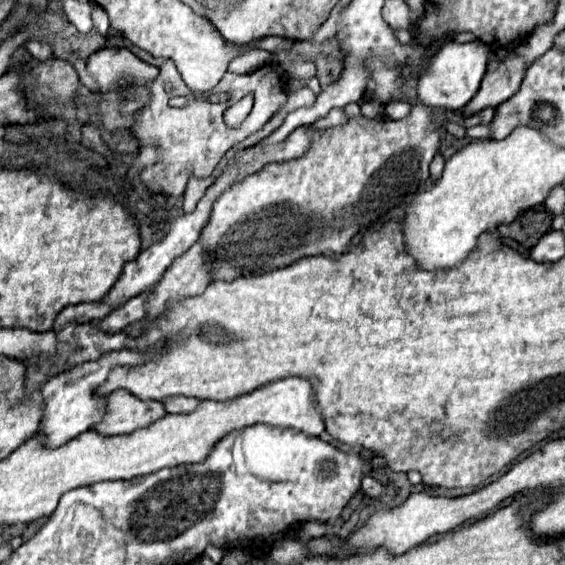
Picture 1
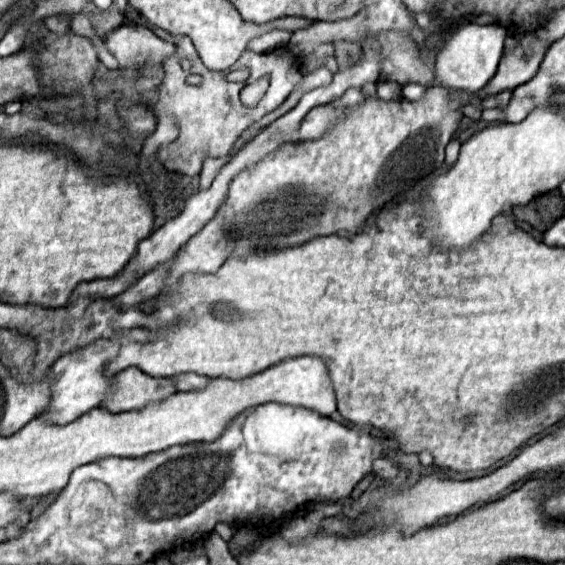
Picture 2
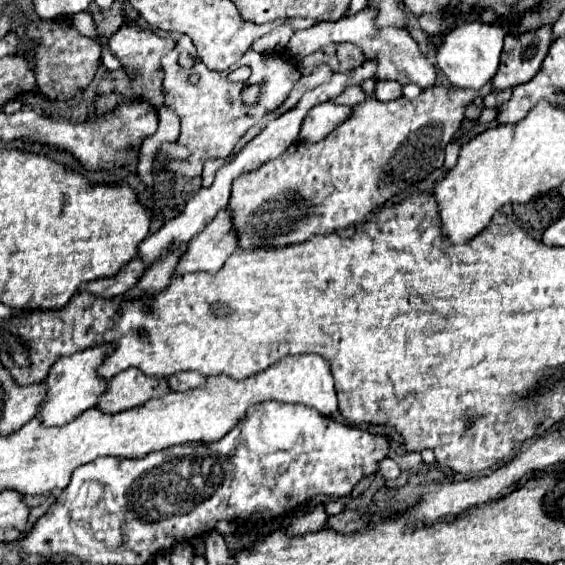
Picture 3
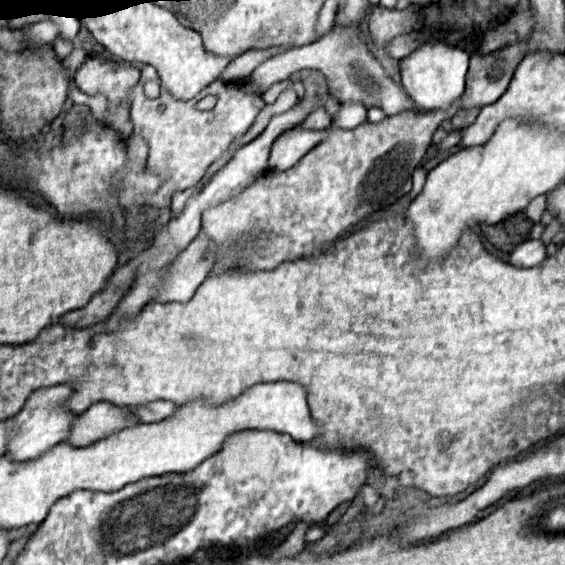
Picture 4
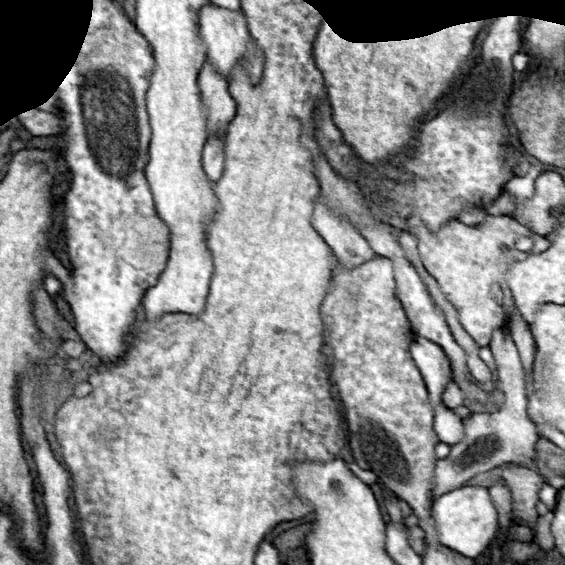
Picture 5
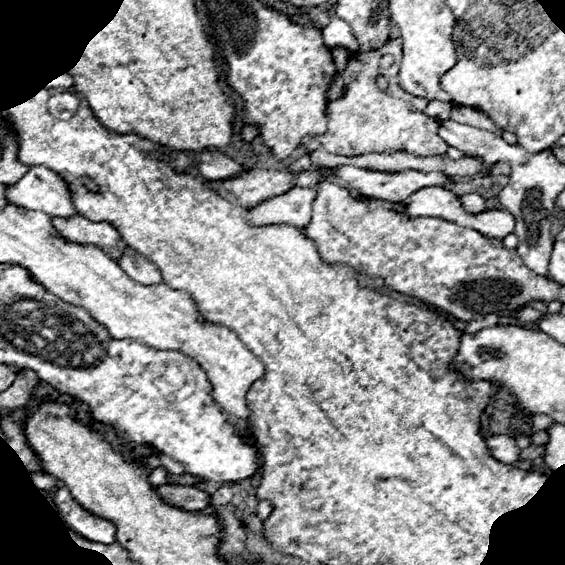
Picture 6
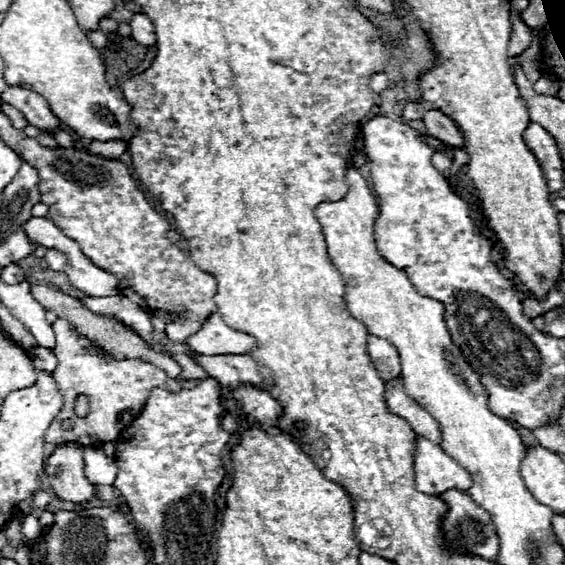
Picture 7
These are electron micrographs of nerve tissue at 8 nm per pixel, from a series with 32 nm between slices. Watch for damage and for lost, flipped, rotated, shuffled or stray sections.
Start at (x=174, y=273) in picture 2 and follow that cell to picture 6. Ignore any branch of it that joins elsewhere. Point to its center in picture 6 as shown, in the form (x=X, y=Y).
(x=295, y=208)

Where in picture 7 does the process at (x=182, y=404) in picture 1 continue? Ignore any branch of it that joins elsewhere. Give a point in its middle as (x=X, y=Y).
(x=384, y=357)

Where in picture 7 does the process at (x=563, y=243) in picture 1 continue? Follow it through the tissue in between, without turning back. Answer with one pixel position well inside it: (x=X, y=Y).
(x=143, y=30)

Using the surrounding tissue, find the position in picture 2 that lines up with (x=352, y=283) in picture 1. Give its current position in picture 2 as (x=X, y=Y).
(x=366, y=264)

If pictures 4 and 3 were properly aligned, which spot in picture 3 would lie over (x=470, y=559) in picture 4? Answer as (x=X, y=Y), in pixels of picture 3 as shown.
(x=493, y=536)

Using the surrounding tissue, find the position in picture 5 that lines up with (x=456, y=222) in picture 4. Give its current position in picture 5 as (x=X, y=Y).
(x=315, y=502)

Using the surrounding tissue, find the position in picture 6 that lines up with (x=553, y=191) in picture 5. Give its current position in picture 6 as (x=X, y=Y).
(x=357, y=7)

